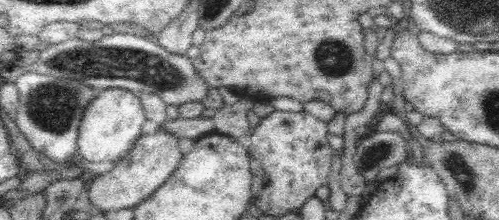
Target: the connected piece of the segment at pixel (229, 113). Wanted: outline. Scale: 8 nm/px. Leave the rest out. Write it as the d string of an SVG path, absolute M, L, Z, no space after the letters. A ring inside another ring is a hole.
M243 97L239 103L233 103L233 105L217 109L217 113L213 117L215 133L229 135L235 141L239 141L241 137L253 133L253 127L247 121L247 111L249 109L253 109L253 103L251 103L249 97Z

